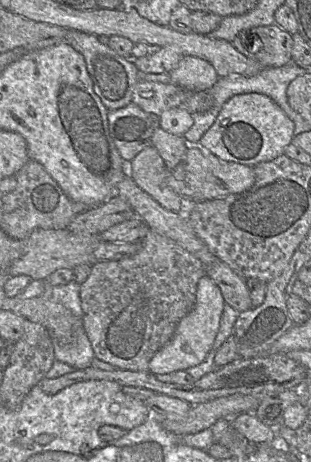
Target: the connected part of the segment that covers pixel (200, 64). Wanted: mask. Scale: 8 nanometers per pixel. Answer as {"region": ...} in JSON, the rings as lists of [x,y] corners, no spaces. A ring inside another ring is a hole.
{"region":[[[184,55],[169,75],[171,83],[193,91],[208,90],[219,78],[208,61],[191,55]]]}

